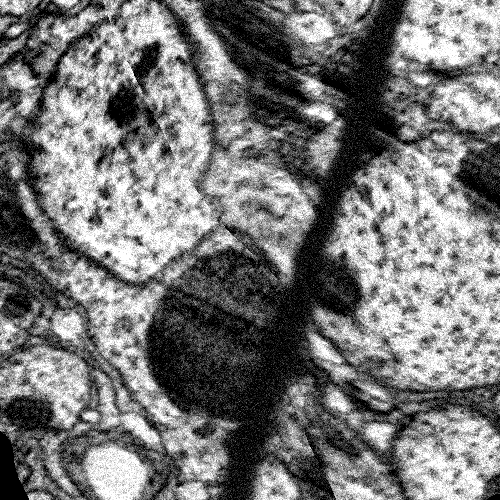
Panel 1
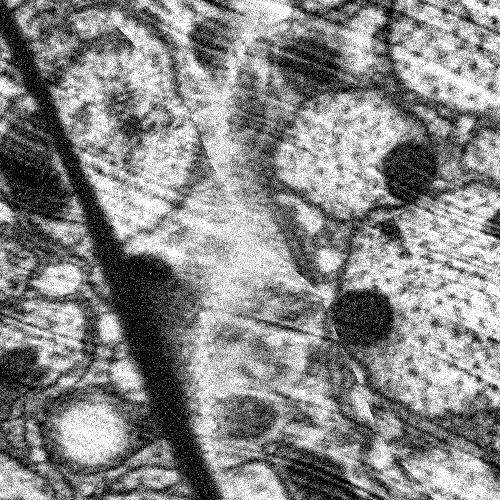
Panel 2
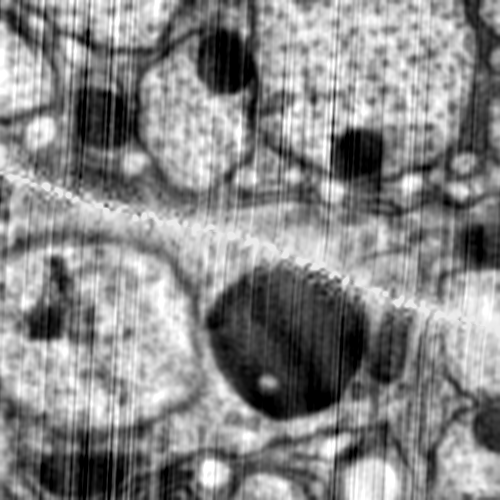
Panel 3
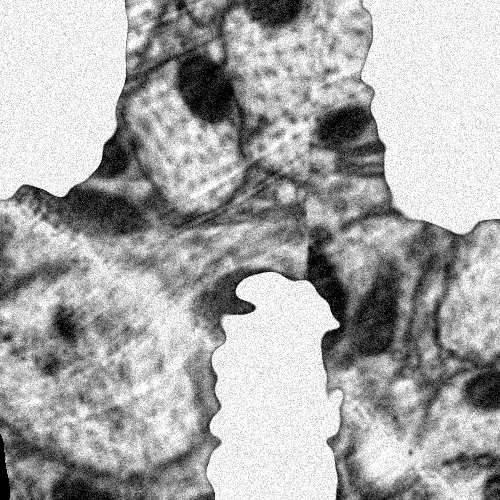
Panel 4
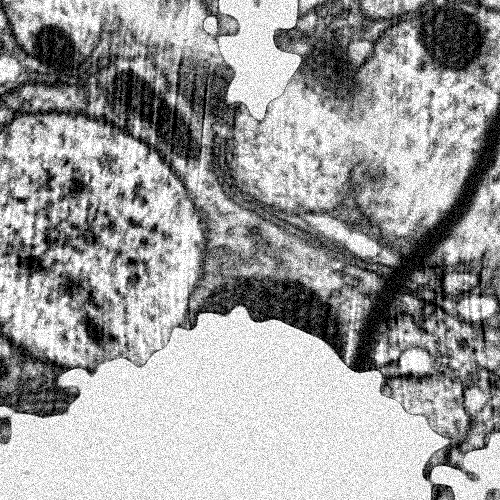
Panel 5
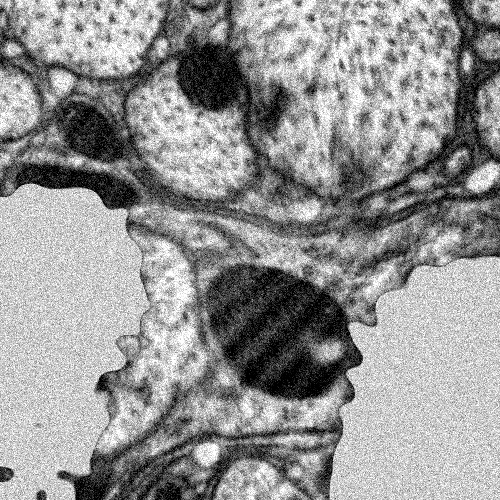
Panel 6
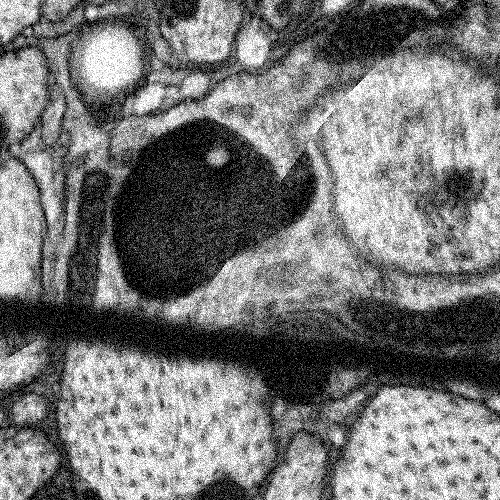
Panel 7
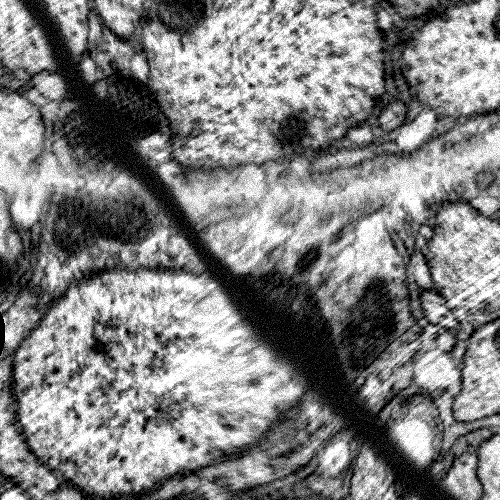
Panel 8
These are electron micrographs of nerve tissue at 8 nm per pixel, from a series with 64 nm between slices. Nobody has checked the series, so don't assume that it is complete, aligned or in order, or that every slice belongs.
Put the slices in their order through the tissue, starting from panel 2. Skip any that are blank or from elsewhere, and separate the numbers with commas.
2, 7, 3, 1, 4, 8, 6, 5

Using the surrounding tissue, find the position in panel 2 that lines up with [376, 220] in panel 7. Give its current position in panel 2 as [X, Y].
[158, 181]

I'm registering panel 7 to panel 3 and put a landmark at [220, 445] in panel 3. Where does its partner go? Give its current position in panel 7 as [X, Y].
[252, 80]

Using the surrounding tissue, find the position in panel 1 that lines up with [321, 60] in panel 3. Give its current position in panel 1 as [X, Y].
[413, 227]

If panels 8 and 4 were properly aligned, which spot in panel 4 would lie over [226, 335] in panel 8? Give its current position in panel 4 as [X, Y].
[171, 353]

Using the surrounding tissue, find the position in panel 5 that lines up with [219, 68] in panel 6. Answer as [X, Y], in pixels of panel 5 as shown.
[339, 88]

